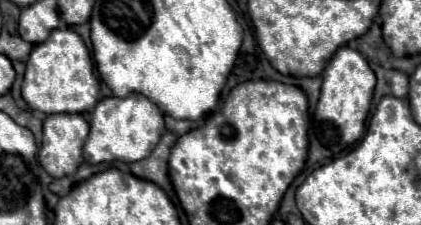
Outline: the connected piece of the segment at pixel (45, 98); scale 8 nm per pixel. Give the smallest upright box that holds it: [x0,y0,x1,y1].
[22,29,100,115]

